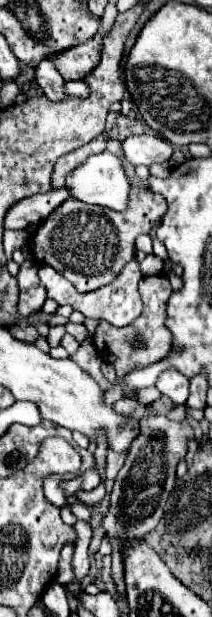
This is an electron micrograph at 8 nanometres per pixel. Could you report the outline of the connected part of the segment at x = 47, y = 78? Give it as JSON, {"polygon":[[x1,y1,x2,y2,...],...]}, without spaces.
{"polygon":[[40,61,36,67,34,67,34,83,44,91,44,95,52,101,58,101,64,97,64,91,62,91,62,85,64,85,64,79,62,75,54,69,54,65,50,61]]}

